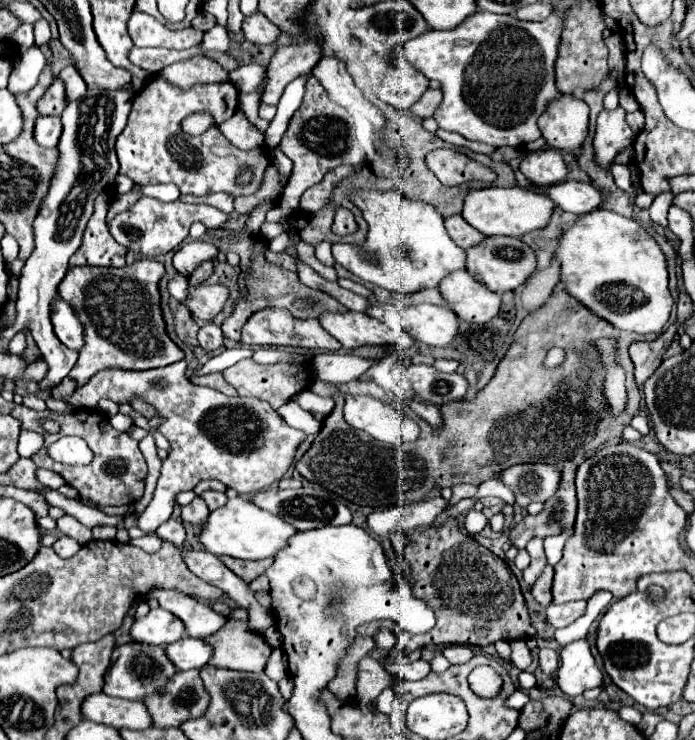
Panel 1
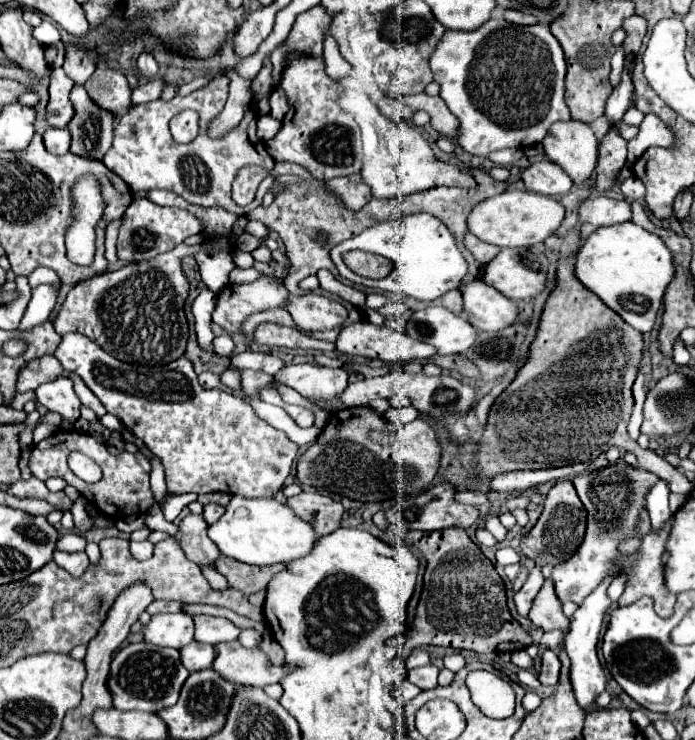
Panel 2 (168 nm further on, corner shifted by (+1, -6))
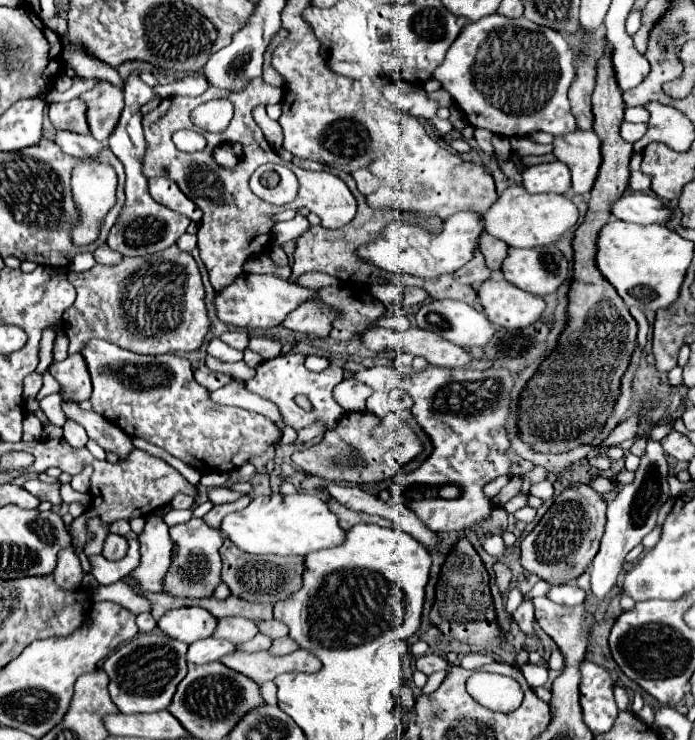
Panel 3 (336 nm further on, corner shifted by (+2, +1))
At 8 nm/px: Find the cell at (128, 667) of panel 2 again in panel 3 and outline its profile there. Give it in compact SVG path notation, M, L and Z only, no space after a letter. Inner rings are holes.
M163 631L139 633L133 641L121 645L103 663L109 675L109 693L121 713L155 713L169 707L177 685L187 675L187 645L167 637Z

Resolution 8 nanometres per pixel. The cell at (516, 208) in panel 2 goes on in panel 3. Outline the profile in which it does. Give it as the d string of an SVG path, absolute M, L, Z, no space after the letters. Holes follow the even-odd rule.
M511 185L503 191L497 203L485 213L485 231L505 243L509 247L543 247L557 243L559 237L575 227L579 221L579 211L571 199L557 193L531 195L521 185Z

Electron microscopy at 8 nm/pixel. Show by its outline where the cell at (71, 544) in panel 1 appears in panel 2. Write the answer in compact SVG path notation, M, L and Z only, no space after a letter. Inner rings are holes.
M54 550L54 562L62 566L72 576L80 576L88 566L88 556L84 552L62 552Z

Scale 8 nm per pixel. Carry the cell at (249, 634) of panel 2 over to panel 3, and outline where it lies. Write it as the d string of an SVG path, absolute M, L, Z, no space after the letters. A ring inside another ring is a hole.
M259 633L257 637L253 637L249 643L245 643L245 645L241 645L241 649L243 651L247 651L247 653L257 653L257 651L267 651L271 647L271 639L267 637L267 635L263 635L263 633Z

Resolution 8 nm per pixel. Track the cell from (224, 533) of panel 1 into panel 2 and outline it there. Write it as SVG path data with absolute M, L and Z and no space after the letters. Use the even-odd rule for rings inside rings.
M233 495L220 520L208 526L208 536L222 556L258 566L302 558L316 542L314 530L310 530L310 526L306 526L300 518L294 518L294 512L282 502L274 498L250 500L240 495Z

